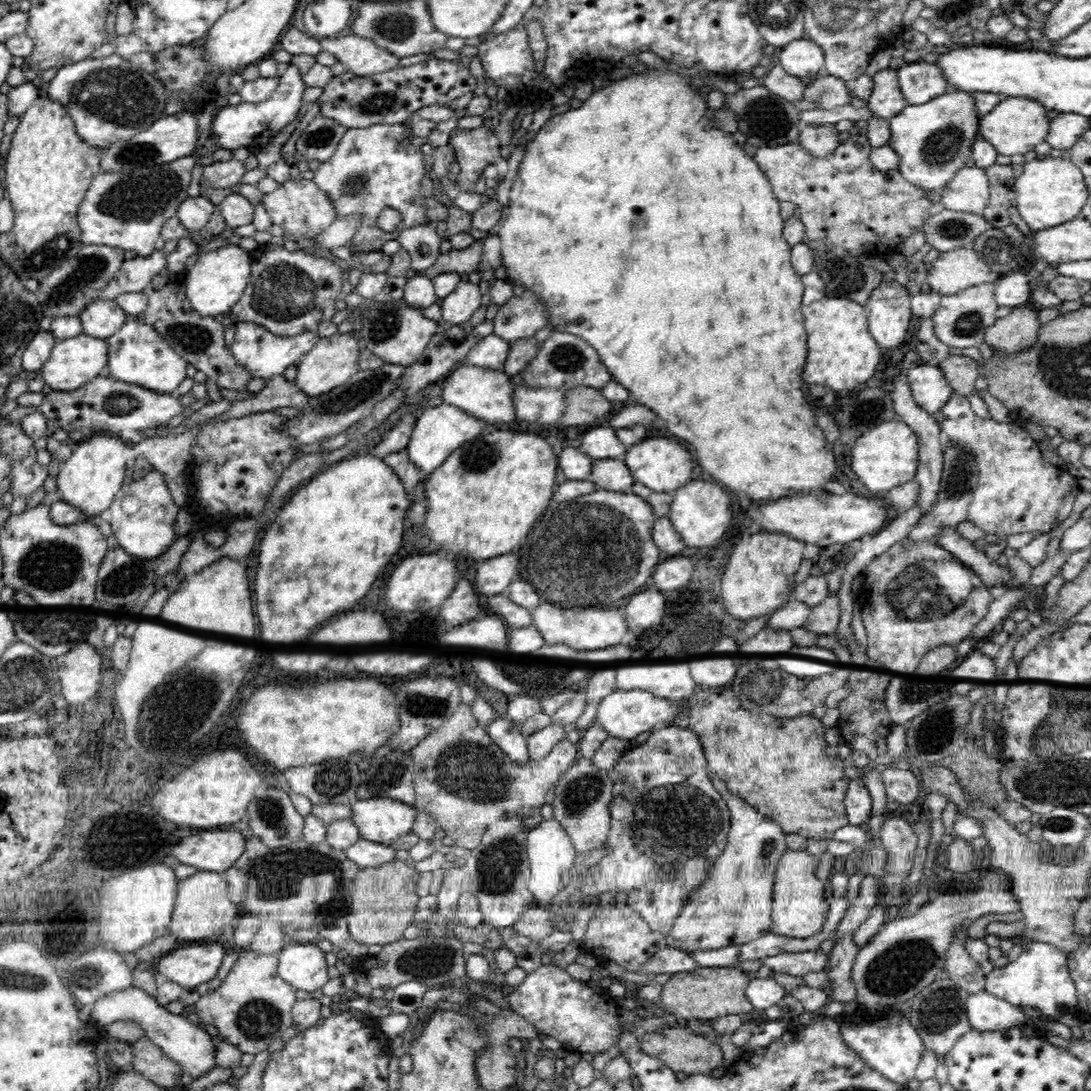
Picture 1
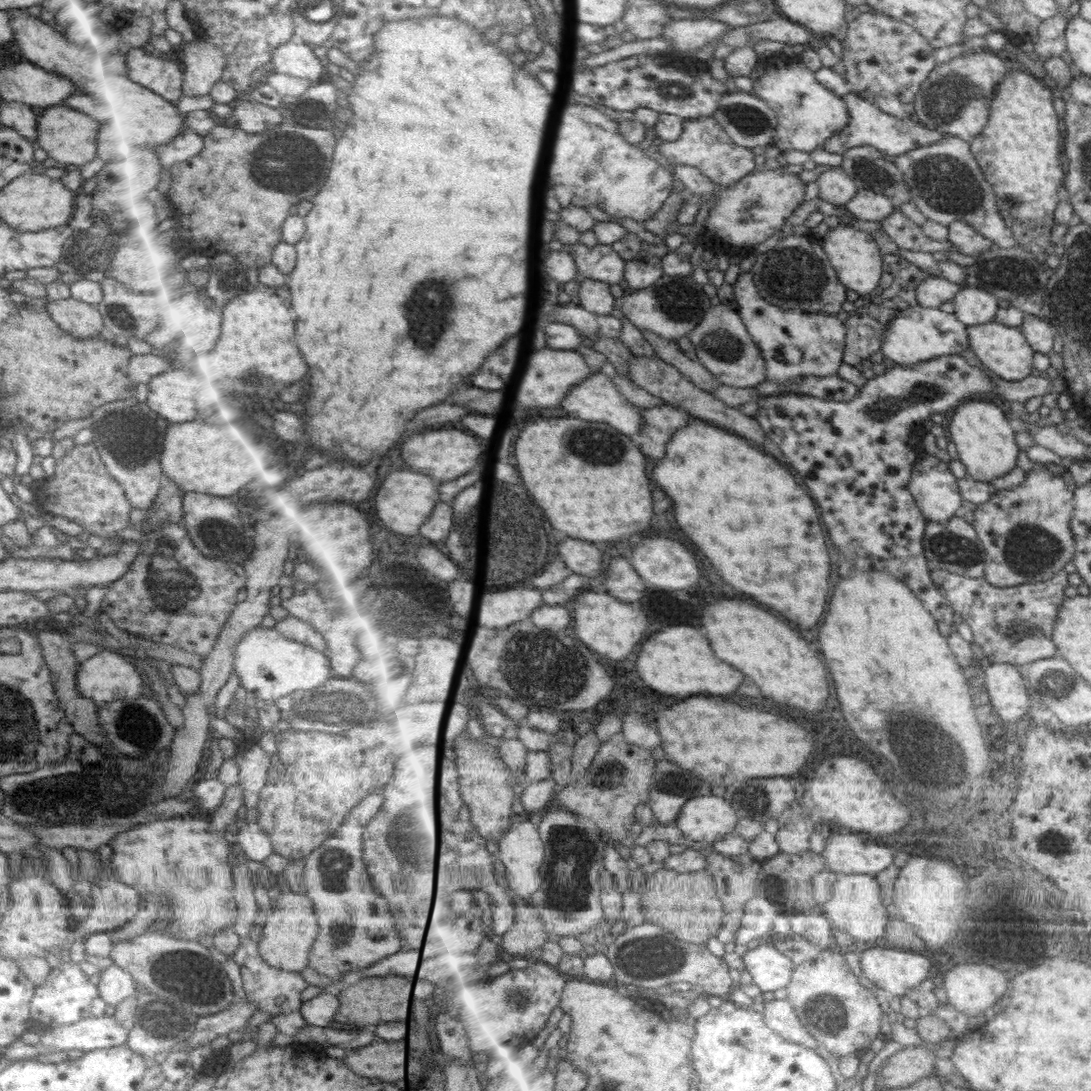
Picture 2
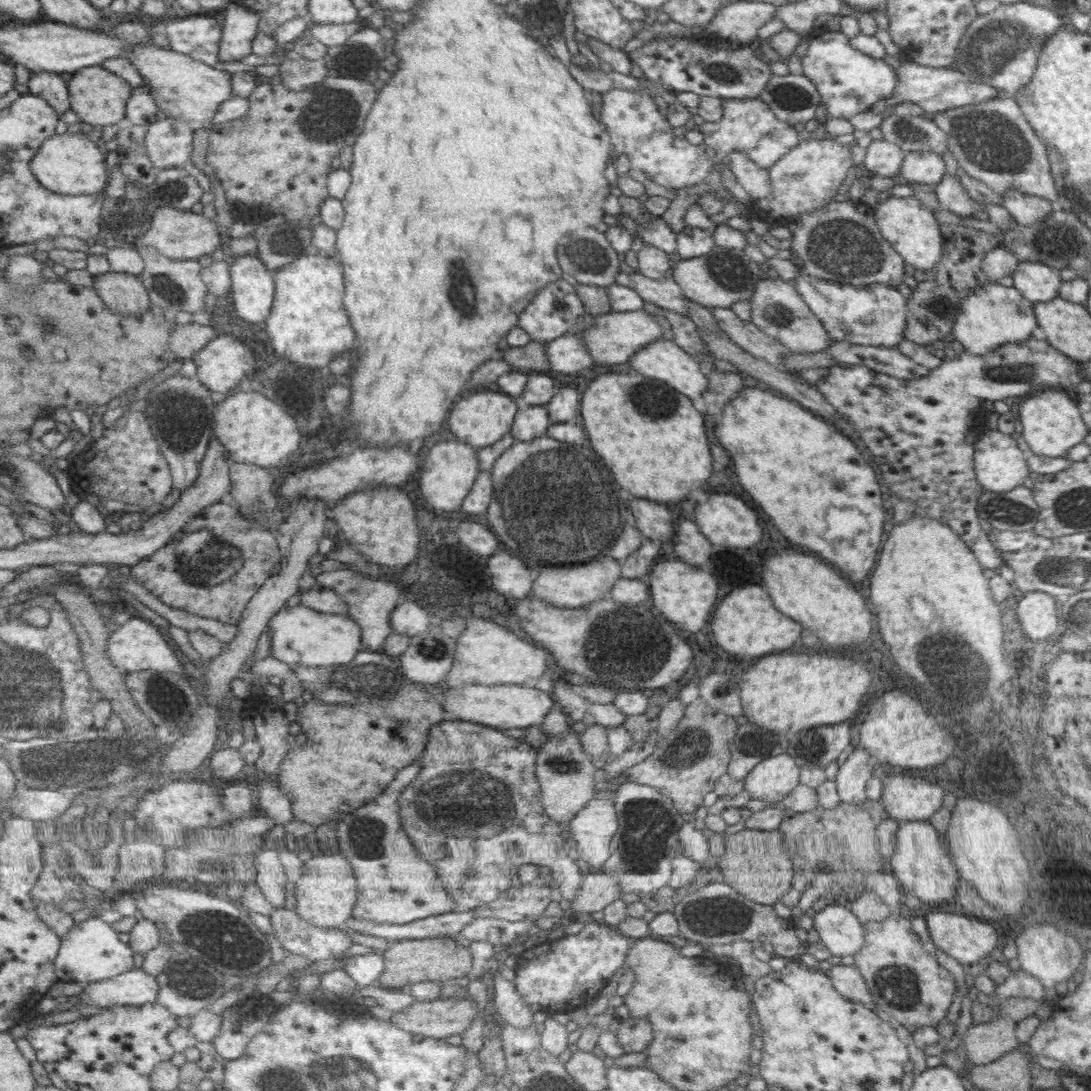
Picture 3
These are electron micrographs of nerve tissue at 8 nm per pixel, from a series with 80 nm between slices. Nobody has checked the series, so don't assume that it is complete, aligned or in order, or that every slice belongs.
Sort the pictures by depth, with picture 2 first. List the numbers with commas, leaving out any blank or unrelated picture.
2, 3, 1

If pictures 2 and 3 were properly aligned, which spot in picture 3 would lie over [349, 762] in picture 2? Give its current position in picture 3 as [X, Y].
[376, 733]

